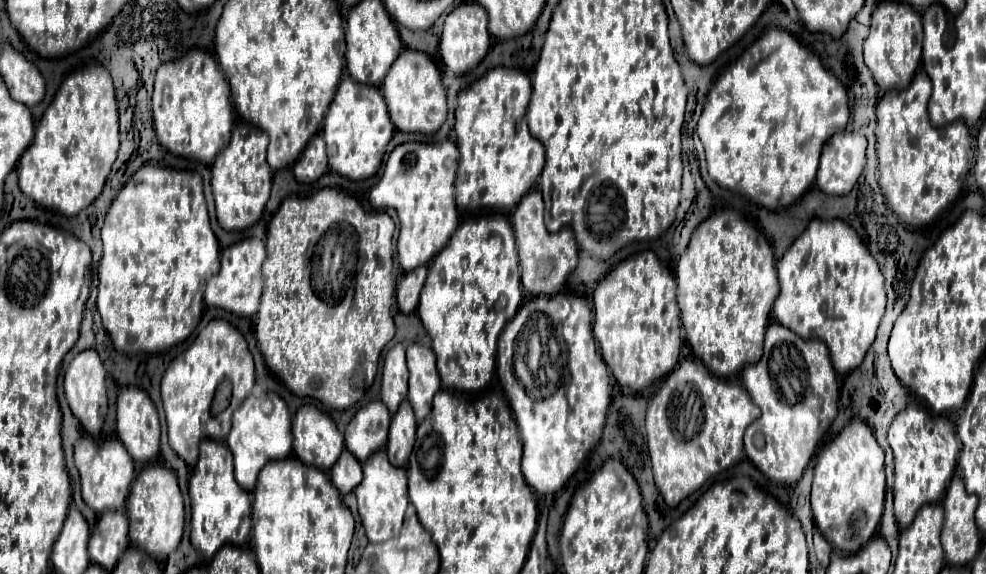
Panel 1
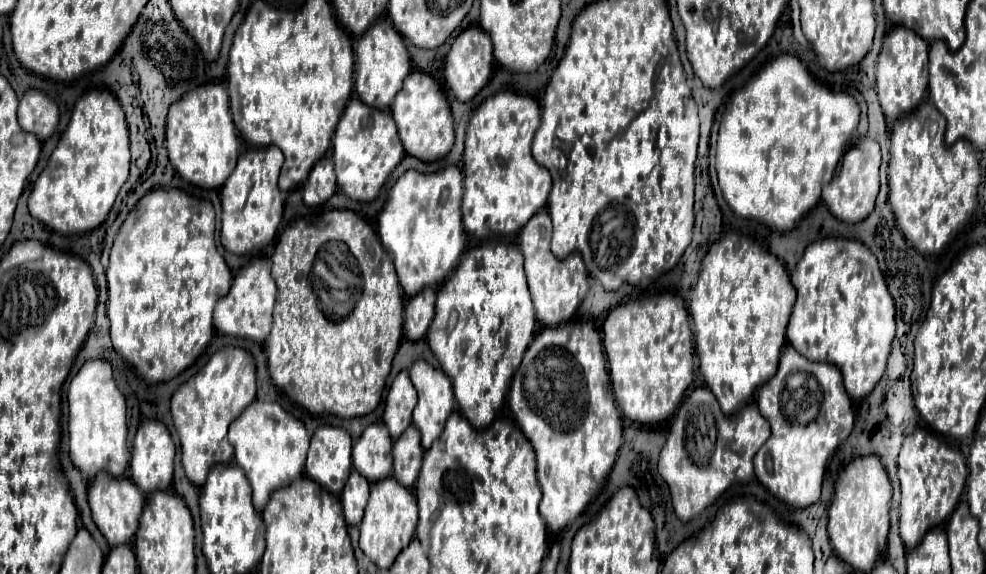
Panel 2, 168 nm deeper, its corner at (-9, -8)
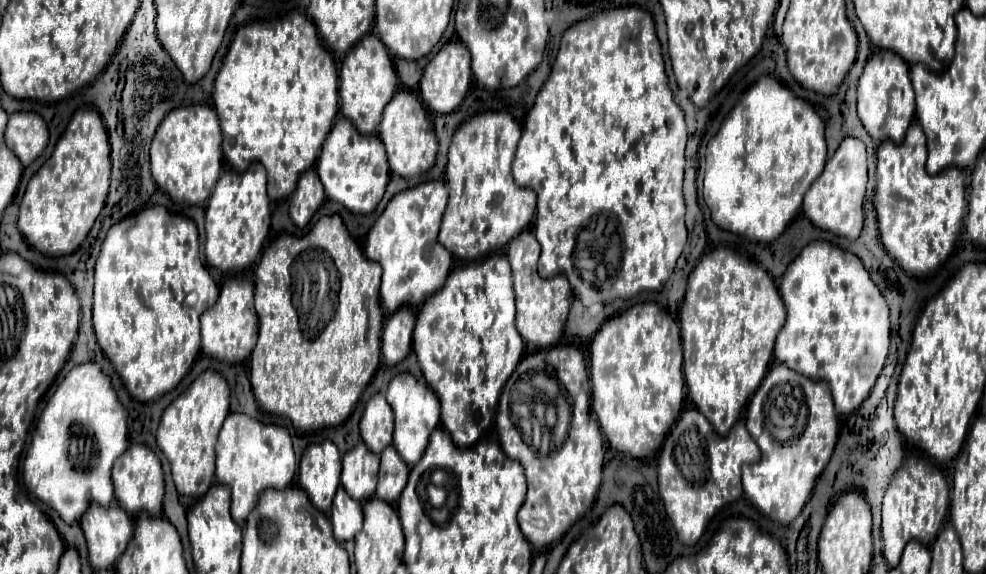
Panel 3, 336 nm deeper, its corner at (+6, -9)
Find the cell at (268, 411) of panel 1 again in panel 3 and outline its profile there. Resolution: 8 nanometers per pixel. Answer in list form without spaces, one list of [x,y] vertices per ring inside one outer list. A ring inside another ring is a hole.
[[[232,412],[224,420],[216,442],[216,480],[232,488],[232,518],[240,526],[246,522],[252,504],[256,504],[256,496],[268,486],[286,488],[292,482],[294,470],[294,448],[284,426],[262,424],[242,412]]]

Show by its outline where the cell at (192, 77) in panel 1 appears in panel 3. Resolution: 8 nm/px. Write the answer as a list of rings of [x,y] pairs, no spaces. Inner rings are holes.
[[[188,104],[182,108],[170,110],[160,122],[160,126],[156,128],[156,134],[150,146],[150,164],[152,164],[152,176],[156,184],[164,192],[168,192],[174,202],[204,204],[208,196],[212,194],[212,188],[222,170],[222,132],[220,132],[216,110],[206,104]]]

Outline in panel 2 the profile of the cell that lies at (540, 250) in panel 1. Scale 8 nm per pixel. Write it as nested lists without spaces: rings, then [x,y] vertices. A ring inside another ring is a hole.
[[[539,211],[523,227],[519,235],[519,249],[525,255],[525,271],[531,299],[535,305],[535,317],[543,327],[557,327],[573,319],[579,303],[585,299],[585,293],[589,289],[589,275],[579,253],[573,253],[565,261],[559,261],[551,253],[549,243],[551,243],[551,219],[545,211]]]

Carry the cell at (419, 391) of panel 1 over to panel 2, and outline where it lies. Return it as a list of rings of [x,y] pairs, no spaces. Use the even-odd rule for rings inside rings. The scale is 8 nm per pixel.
[[[415,361],[409,369],[409,379],[419,393],[419,401],[413,409],[413,423],[421,433],[423,449],[441,435],[447,415],[455,407],[451,379],[441,371],[431,367],[427,361]]]

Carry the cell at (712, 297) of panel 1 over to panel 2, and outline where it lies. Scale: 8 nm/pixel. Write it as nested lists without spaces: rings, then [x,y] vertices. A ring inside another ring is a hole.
[[[729,233],[711,245],[693,289],[689,311],[697,337],[699,371],[725,415],[735,415],[775,375],[793,303],[795,287],[783,263],[757,241]]]

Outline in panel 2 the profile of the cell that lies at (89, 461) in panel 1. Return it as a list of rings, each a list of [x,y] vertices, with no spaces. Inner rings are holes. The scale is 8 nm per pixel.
[[[99,475],[89,487],[89,505],[93,511],[93,521],[111,547],[133,541],[135,531],[139,527],[139,515],[143,511],[143,503],[145,495],[135,487],[135,483],[131,483],[129,477],[113,479],[111,475]]]

